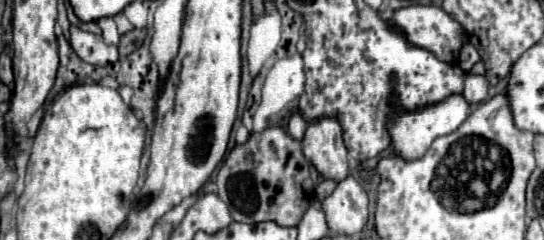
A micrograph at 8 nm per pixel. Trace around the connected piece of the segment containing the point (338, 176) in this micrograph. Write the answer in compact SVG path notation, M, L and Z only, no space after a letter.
M320 118L308 124L302 140L304 156L324 178L336 182L348 176L348 150L342 140L342 126L336 118Z

